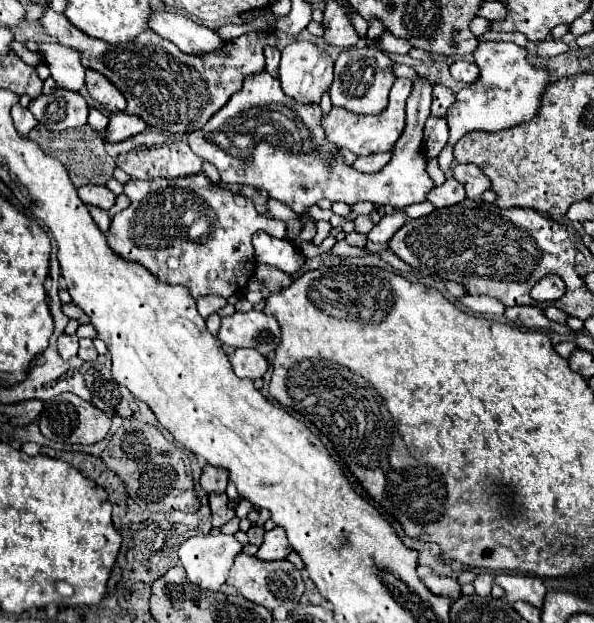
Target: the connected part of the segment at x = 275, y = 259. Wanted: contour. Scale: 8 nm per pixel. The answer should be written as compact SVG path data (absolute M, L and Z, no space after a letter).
M258 231L252 237L252 245L258 263L268 263L288 275L294 275L304 265L304 257L286 239L276 239L264 231Z

